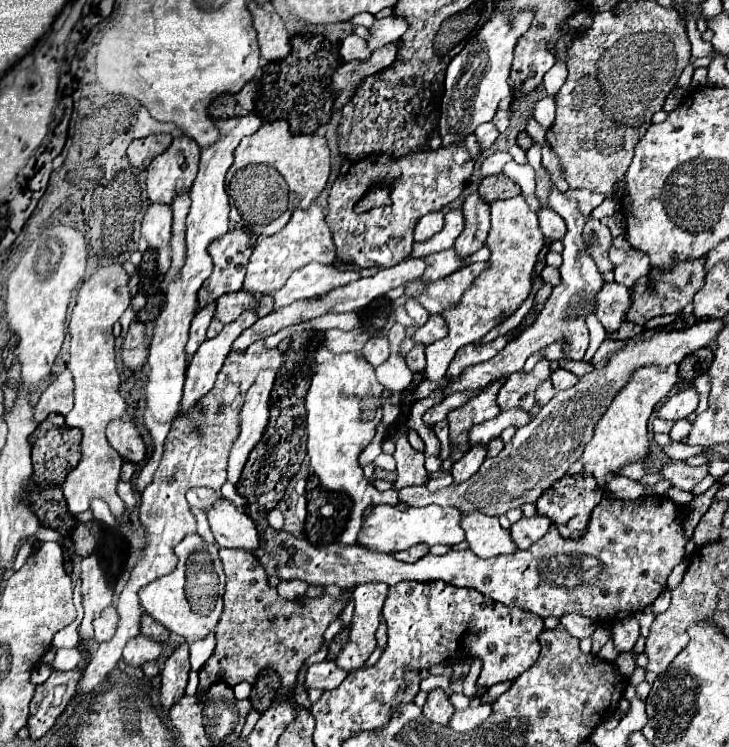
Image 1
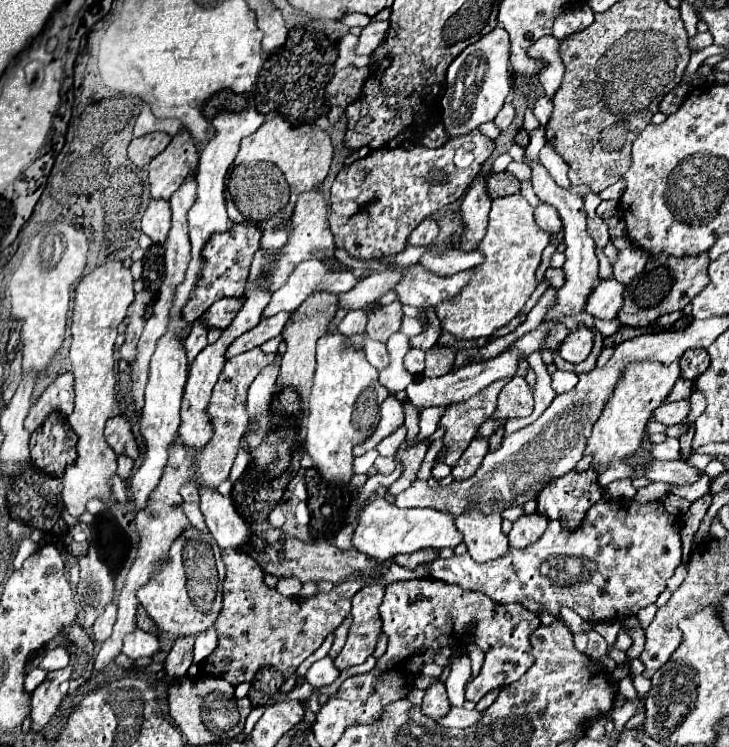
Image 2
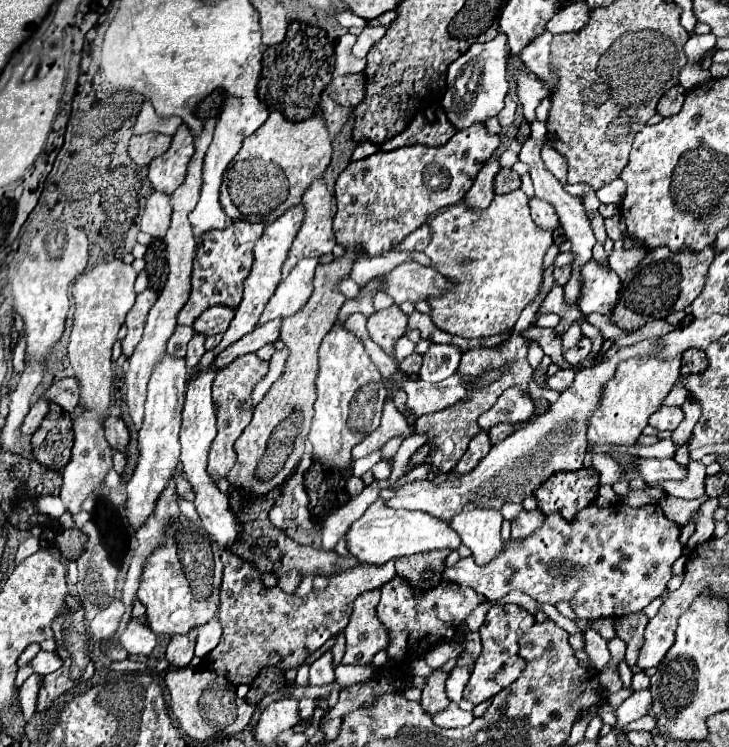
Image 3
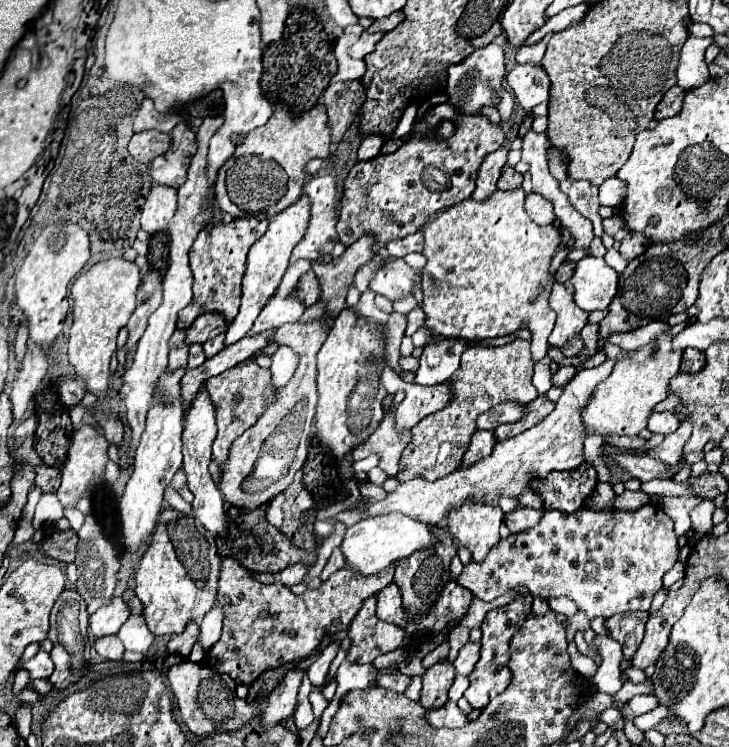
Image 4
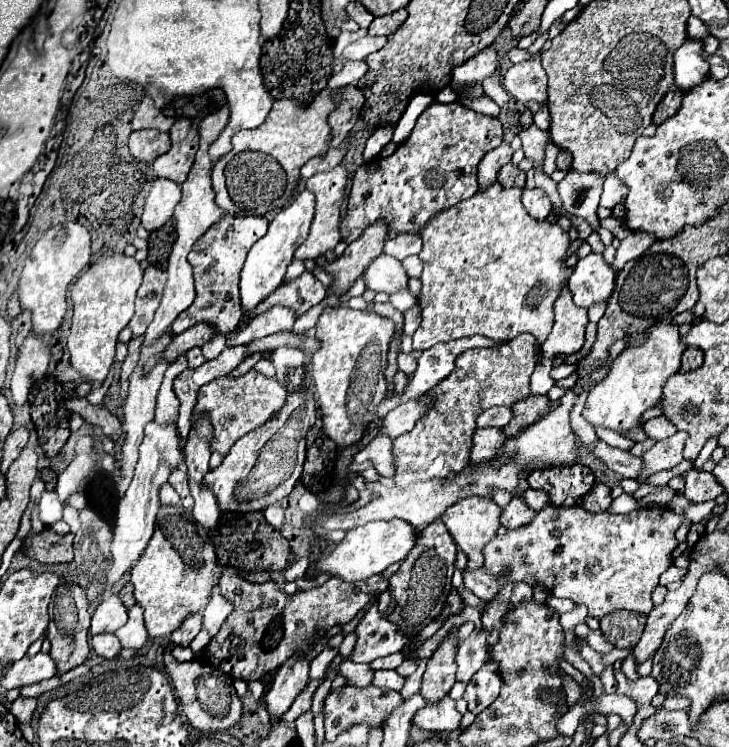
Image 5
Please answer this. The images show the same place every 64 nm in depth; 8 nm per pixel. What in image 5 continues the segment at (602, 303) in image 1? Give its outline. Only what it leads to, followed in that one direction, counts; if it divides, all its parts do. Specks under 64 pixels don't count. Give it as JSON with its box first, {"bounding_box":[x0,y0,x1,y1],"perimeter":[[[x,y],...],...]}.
{"bounding_box":[568,254,616,308],"perimeter":[[[588,254],[578,260],[568,288],[572,292],[574,304],[580,308],[590,308],[592,304],[608,302],[616,286],[616,272],[604,262],[602,254]]]}

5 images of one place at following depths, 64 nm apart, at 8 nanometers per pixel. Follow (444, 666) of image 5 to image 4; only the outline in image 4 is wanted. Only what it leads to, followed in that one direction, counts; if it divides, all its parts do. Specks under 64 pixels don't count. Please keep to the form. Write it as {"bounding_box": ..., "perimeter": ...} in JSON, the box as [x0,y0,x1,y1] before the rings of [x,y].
{"bounding_box":[420,662,456,710],"perimeter":[[[440,662],[432,668],[426,670],[422,676],[424,686],[422,686],[422,696],[420,704],[426,710],[436,710],[438,706],[444,706],[448,702],[448,688],[456,676],[456,670],[448,662]]]}

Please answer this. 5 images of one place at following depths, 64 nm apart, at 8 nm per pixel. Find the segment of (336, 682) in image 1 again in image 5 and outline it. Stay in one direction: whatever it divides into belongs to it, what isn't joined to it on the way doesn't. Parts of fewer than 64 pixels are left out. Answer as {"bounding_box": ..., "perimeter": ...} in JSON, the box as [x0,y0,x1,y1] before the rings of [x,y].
{"bounding_box":[310,634,342,680],"perimeter":[[[336,634],[328,640],[326,648],[310,662],[310,680],[322,680],[328,666],[332,664],[332,660],[338,656],[338,648],[340,648],[340,642],[342,642],[342,634]]]}

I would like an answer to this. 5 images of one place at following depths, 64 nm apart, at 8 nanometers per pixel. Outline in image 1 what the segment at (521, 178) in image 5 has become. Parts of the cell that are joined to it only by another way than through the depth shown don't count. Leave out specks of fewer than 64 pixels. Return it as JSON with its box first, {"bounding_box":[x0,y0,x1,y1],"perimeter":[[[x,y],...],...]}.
{"bounding_box":[478,174,520,204],"perimeter":[[[496,174],[496,176],[488,176],[480,182],[478,194],[484,202],[492,204],[496,200],[506,200],[506,198],[514,198],[520,194],[520,188],[508,180],[504,174]]]}

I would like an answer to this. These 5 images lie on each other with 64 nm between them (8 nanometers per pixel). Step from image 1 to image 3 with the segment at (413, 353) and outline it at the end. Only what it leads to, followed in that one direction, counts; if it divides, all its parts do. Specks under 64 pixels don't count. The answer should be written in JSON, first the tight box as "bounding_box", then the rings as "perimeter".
{"bounding_box":[400,352,422,376],"perimeter":[[[414,352],[414,354],[410,354],[410,356],[400,364],[400,370],[402,370],[404,374],[412,376],[412,374],[418,374],[420,366],[422,366],[422,356]]]}

